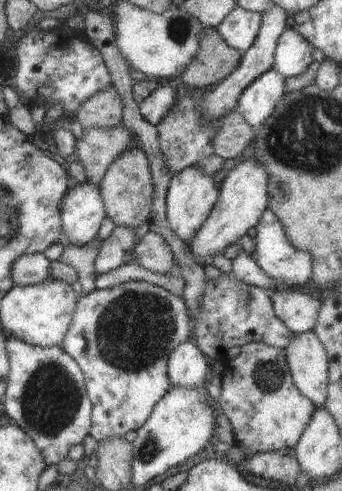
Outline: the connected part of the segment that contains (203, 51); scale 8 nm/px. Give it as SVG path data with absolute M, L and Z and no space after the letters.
M204 26L199 33L196 55L183 67L182 81L191 90L209 90L226 79L242 57L243 54L230 47L216 28Z

